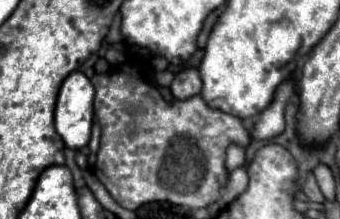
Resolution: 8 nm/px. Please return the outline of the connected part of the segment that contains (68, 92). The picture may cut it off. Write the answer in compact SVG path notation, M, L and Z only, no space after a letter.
M72 72L58 94L54 124L68 148L80 150L90 142L94 122L94 86L82 72Z

